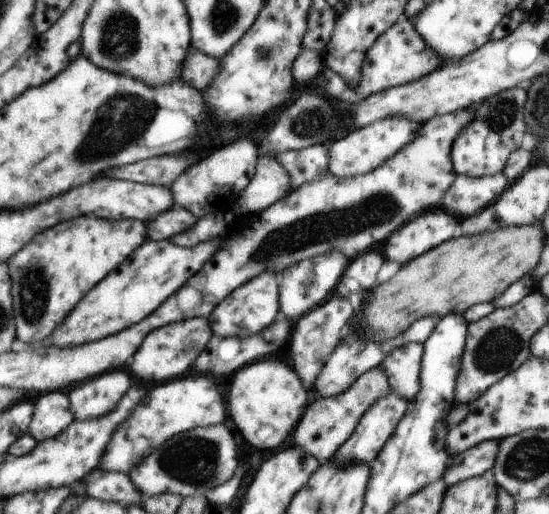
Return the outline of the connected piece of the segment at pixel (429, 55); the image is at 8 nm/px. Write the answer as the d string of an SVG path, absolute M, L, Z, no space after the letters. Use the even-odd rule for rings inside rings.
M402 16L386 33L380 34L378 40L367 50L366 58L361 66L360 78L355 87L352 87L343 76L326 66L322 67L315 78L318 86L322 87L324 92L334 100L344 101L353 106L366 100L371 94L418 81L419 78L438 70L442 65L445 66L445 62L441 61L441 56L424 42L419 31L406 17Z

